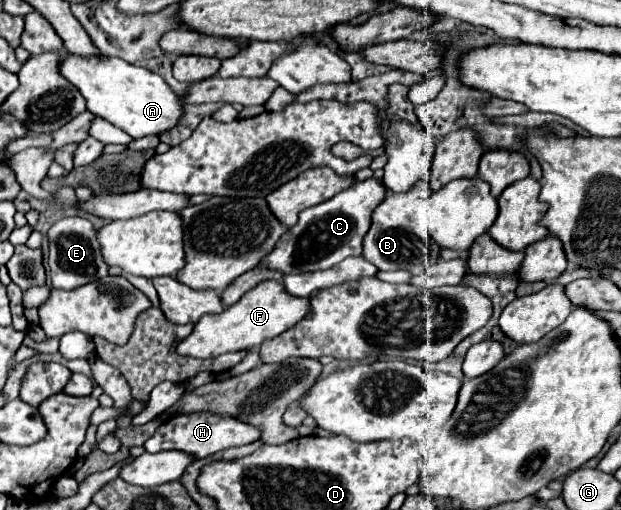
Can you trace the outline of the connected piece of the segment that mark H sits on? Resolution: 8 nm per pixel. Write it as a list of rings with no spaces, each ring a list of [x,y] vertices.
[[[191,412],[191,414],[179,414],[163,422],[153,438],[145,442],[147,452],[163,452],[163,450],[179,450],[185,452],[193,458],[207,458],[219,450],[233,448],[233,446],[243,446],[259,440],[261,432],[257,426],[241,422],[233,416],[219,416],[215,412]]]

